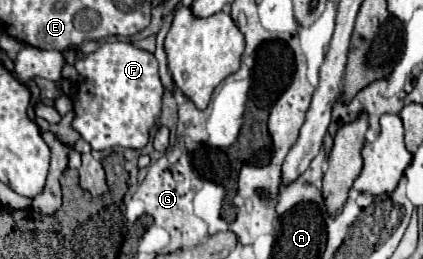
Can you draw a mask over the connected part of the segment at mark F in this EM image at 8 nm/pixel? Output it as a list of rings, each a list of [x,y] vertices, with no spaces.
[[[114,41],[102,43],[94,53],[76,59],[74,67],[80,75],[74,95],[74,131],[80,133],[92,151],[112,147],[142,149],[150,141],[150,131],[160,117],[164,95],[156,57],[128,41]]]

